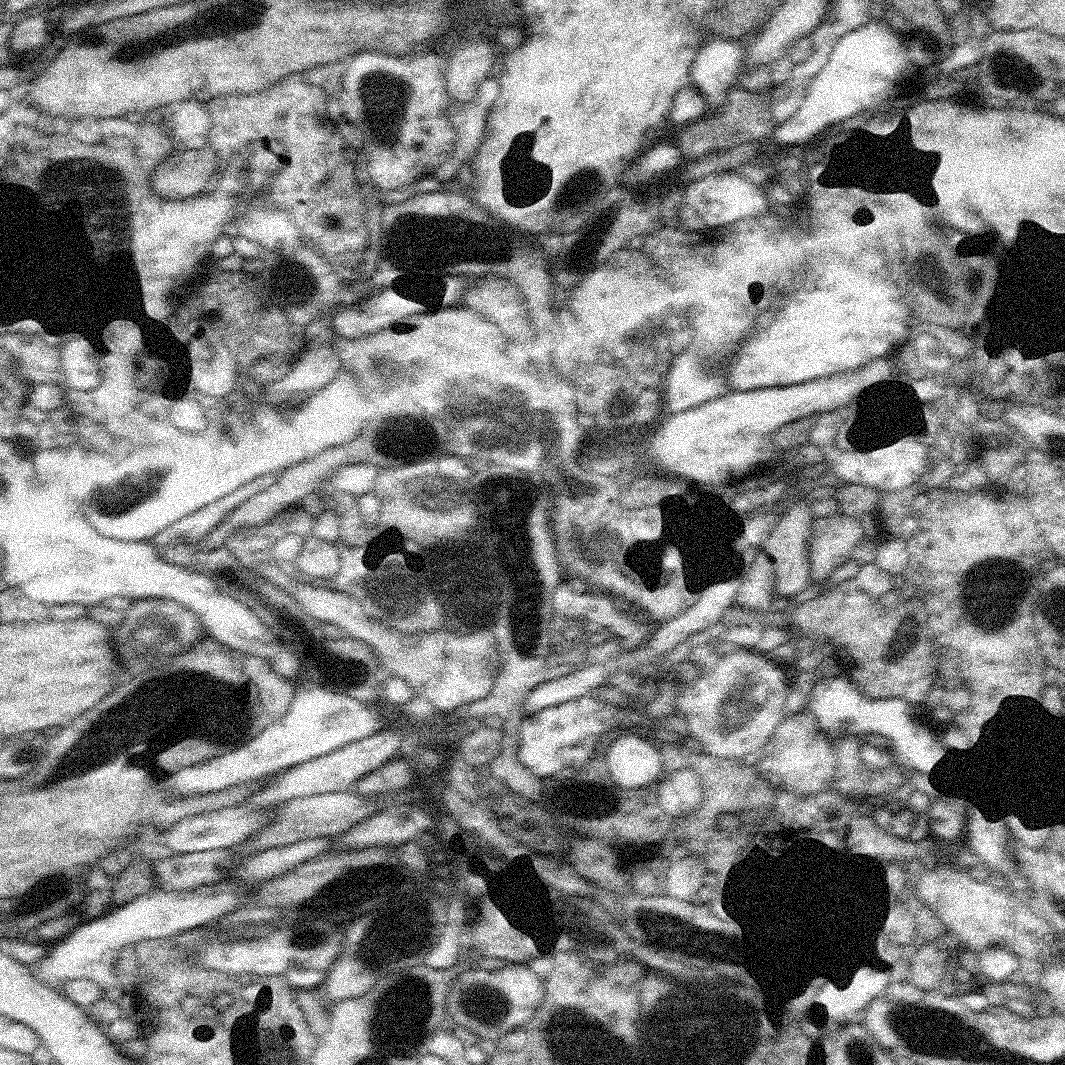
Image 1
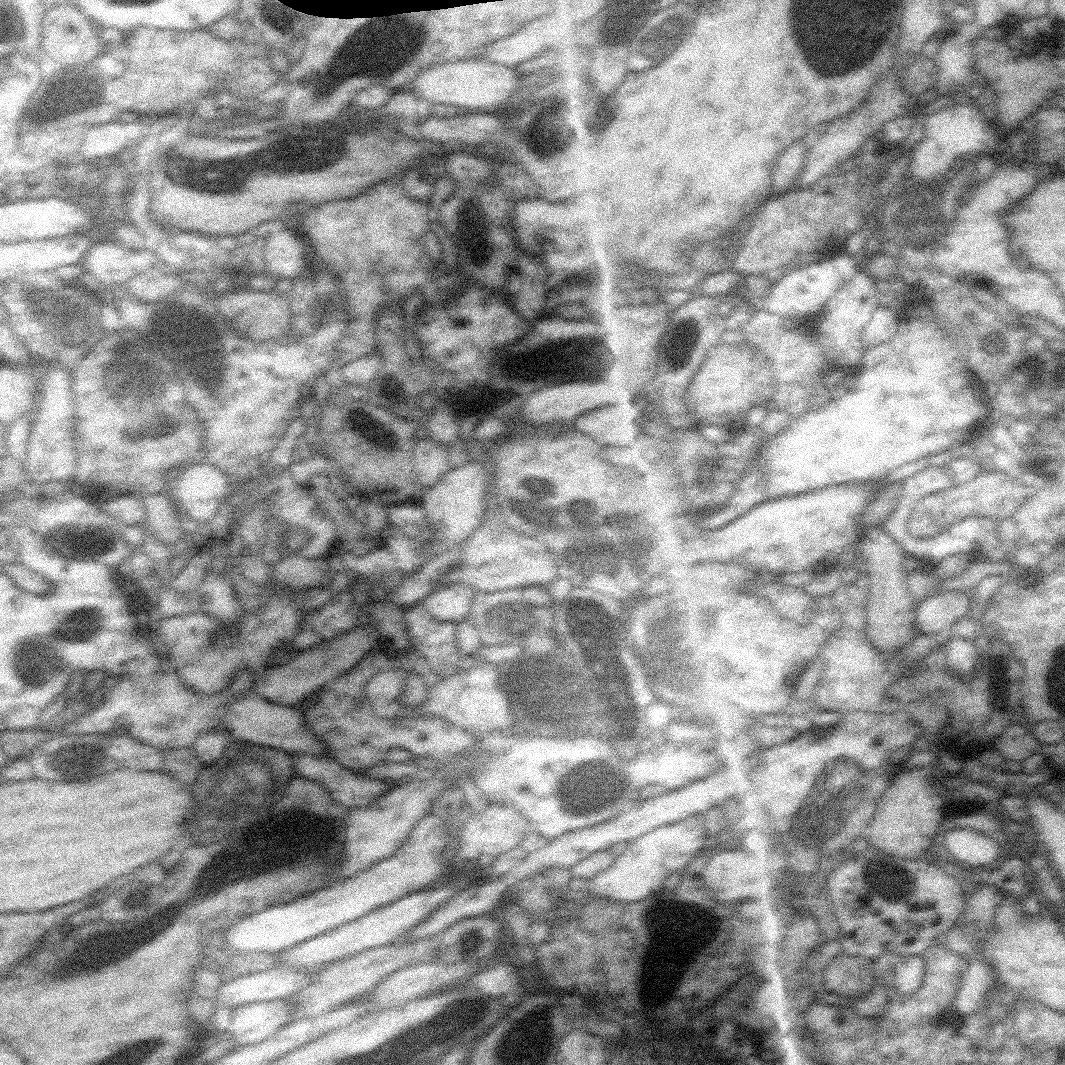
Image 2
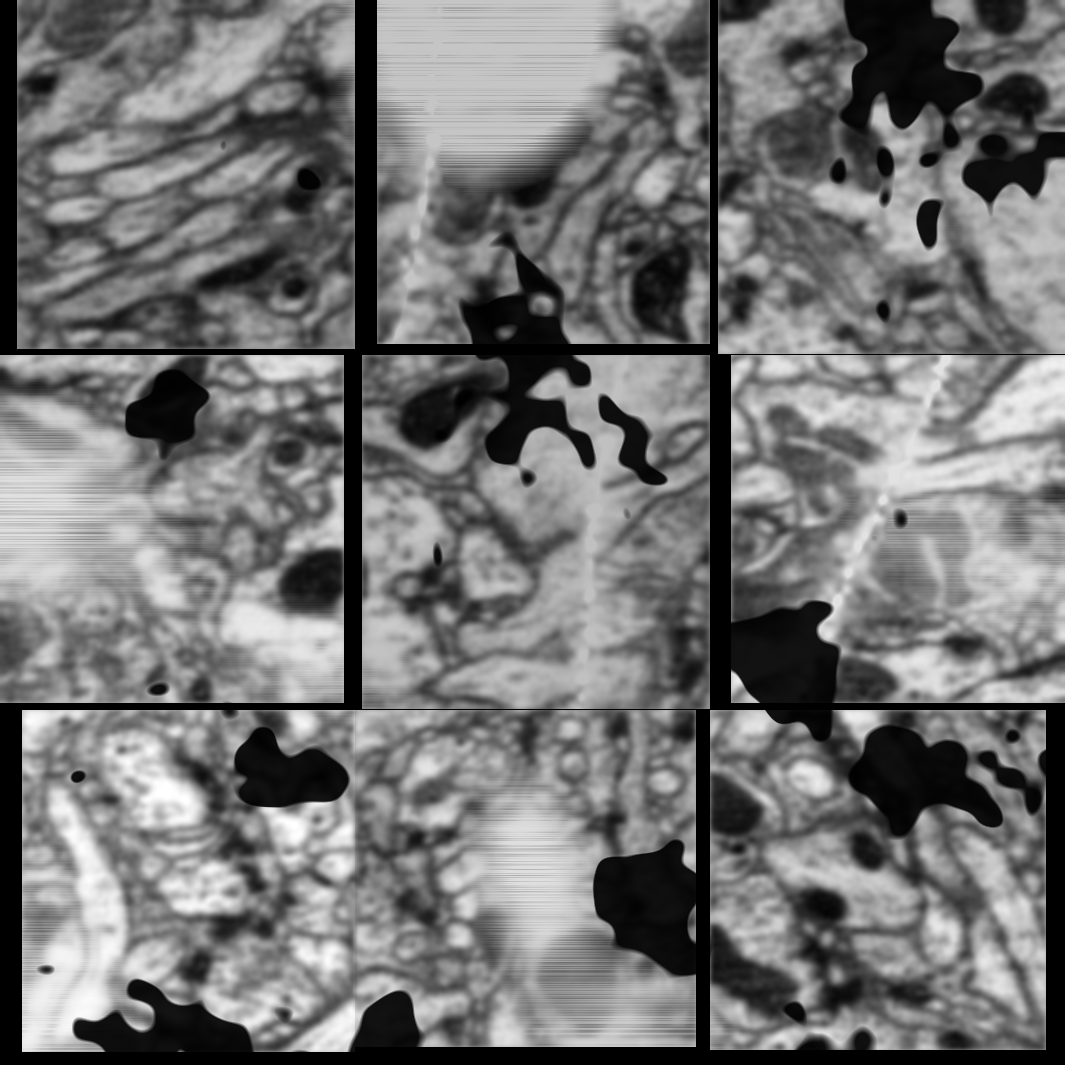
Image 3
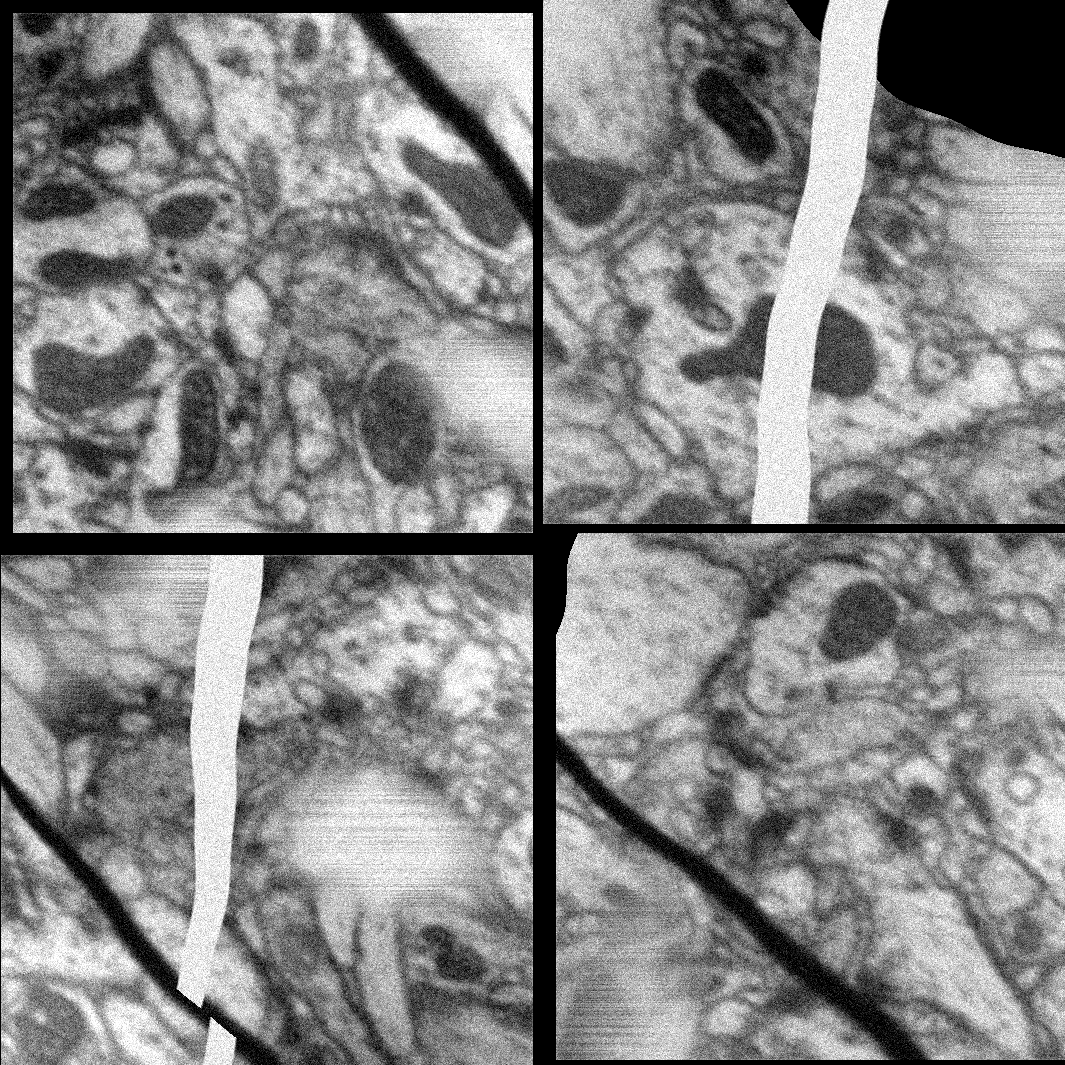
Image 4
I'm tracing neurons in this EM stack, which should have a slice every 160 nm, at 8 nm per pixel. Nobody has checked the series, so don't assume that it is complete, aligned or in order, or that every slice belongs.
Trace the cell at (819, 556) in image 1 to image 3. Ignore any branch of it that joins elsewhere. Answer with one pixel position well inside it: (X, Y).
(472, 866)

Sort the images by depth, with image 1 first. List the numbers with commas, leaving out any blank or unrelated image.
1, 2, 3, 4

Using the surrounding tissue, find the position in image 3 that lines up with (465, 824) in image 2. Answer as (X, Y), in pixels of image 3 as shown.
(328, 39)

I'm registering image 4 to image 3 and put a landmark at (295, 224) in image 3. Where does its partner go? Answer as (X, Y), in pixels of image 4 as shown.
(31, 1020)

